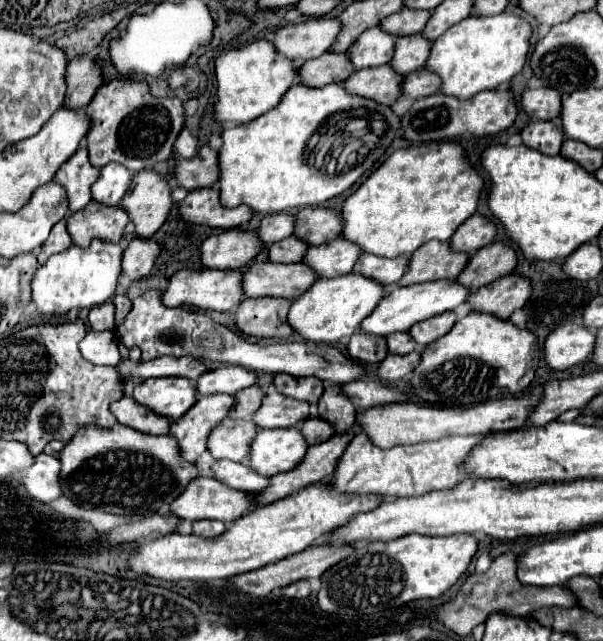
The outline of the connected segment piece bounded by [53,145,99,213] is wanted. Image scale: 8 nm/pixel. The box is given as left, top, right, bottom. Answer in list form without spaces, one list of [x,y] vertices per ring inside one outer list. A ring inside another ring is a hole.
[[[81,145],[77,153],[61,165],[53,183],[61,185],[67,193],[69,213],[77,213],[91,201],[91,185],[99,177],[99,169],[95,169],[87,159],[87,149]]]

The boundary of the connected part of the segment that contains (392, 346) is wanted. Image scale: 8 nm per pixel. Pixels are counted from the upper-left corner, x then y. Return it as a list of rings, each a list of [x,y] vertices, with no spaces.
[[[407,331],[387,335],[387,347],[393,355],[409,355],[415,351],[415,341],[409,337]]]

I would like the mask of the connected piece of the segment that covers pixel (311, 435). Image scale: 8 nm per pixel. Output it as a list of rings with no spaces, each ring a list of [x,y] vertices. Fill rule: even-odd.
[[[319,417],[305,419],[299,429],[301,429],[307,445],[317,445],[317,443],[323,443],[329,437],[333,437],[333,427],[327,421],[319,419]]]

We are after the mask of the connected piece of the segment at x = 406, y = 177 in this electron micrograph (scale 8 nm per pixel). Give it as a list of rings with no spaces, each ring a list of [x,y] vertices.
[[[431,141],[397,149],[375,173],[371,173],[361,183],[361,187],[353,195],[345,199],[341,207],[341,221],[343,221],[341,237],[359,245],[363,253],[371,253],[385,259],[401,255],[409,257],[415,249],[419,249],[423,243],[431,239],[449,241],[455,229],[475,213],[481,187],[483,179],[465,161],[465,153],[457,143]]]

